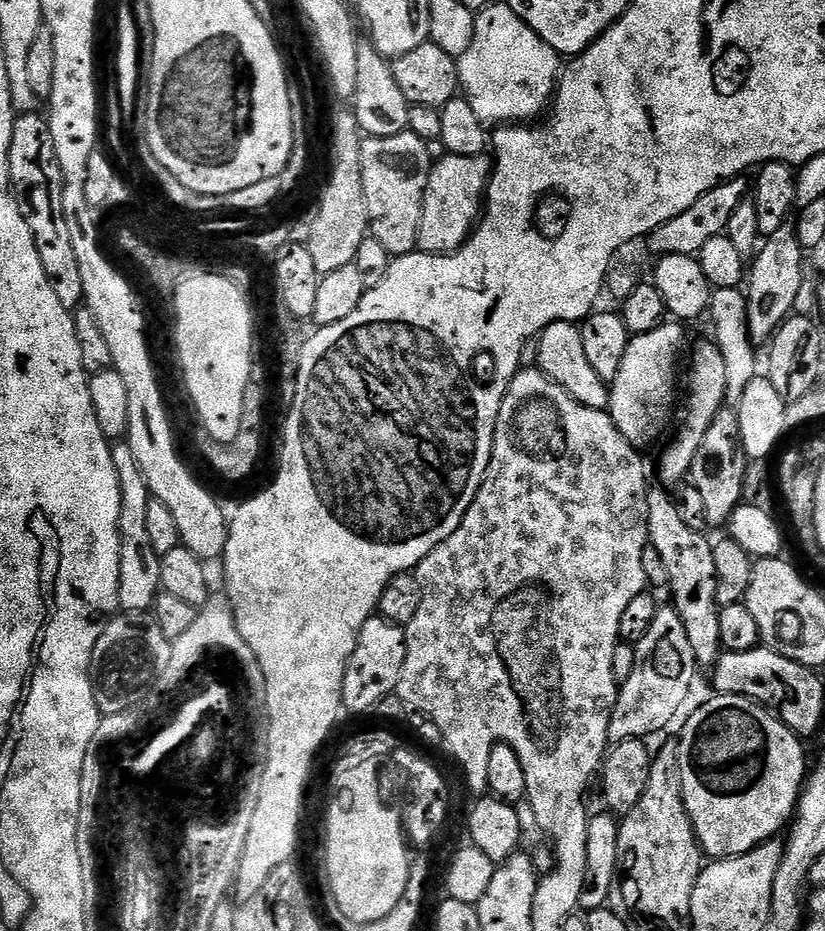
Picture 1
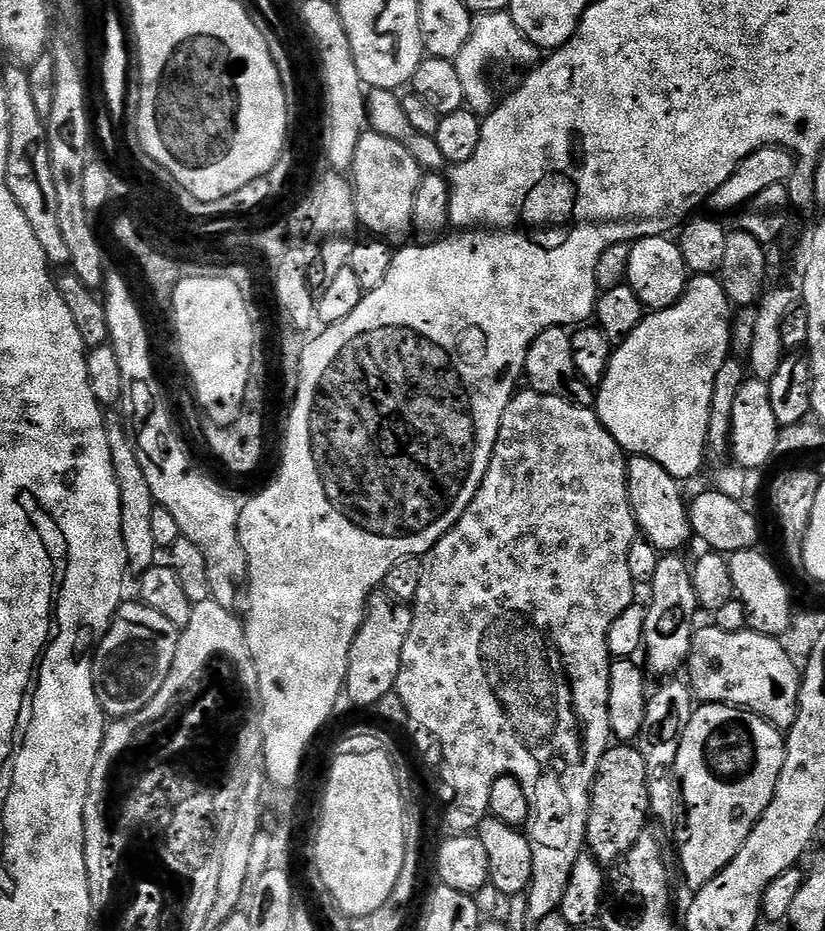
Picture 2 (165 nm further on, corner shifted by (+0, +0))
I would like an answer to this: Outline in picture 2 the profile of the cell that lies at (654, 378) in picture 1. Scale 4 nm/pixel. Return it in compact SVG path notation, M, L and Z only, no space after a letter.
M693 275L688 282L688 289L682 294L682 298L674 306L670 306L661 312L649 311L625 340L619 341L615 345L612 357L610 358L610 366L606 370L606 374L602 378L598 391L594 396L594 411L596 417L602 422L602 426L610 435L620 443L620 447L625 453L634 456L645 456L646 458L654 458L654 462L658 462L658 466L662 466L662 470L666 470L673 478L681 482L687 482L691 476L696 476L700 472L700 467L704 464L704 452L709 451L707 442L707 427L710 425L711 399L714 393L714 382L718 375L718 370L730 358L732 347L732 326L734 321L734 305L729 300L726 290L721 286L719 279L715 275L701 276Z

